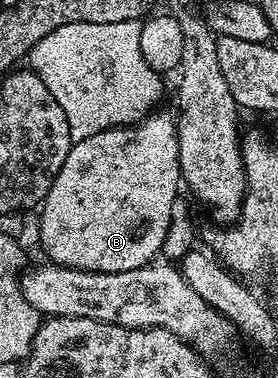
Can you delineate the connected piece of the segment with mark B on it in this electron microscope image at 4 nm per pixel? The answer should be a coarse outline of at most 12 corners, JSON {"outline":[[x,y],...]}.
{"outline":[[152,112],[74,143],[38,207],[56,266],[156,261],[179,127]]}

